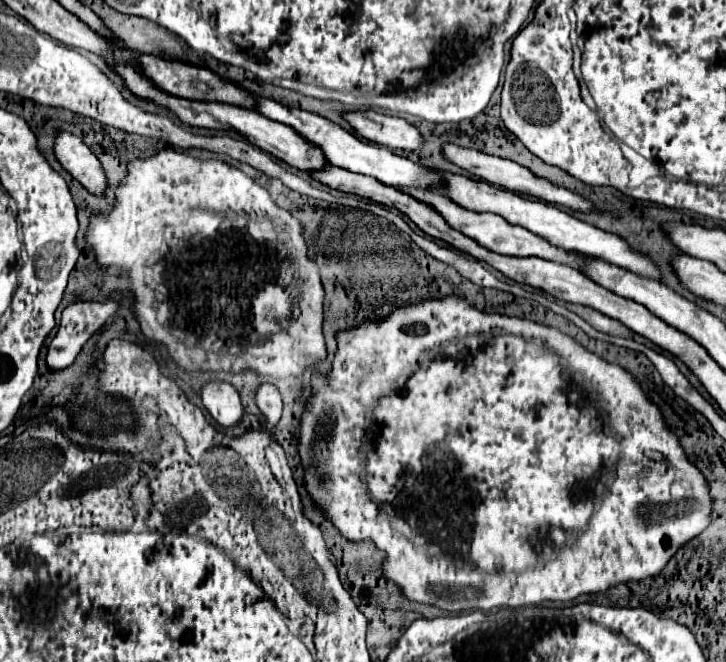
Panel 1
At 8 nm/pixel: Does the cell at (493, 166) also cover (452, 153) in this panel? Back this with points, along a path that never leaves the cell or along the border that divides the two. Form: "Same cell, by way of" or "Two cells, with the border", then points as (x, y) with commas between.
Same cell, by way of (472, 157)

